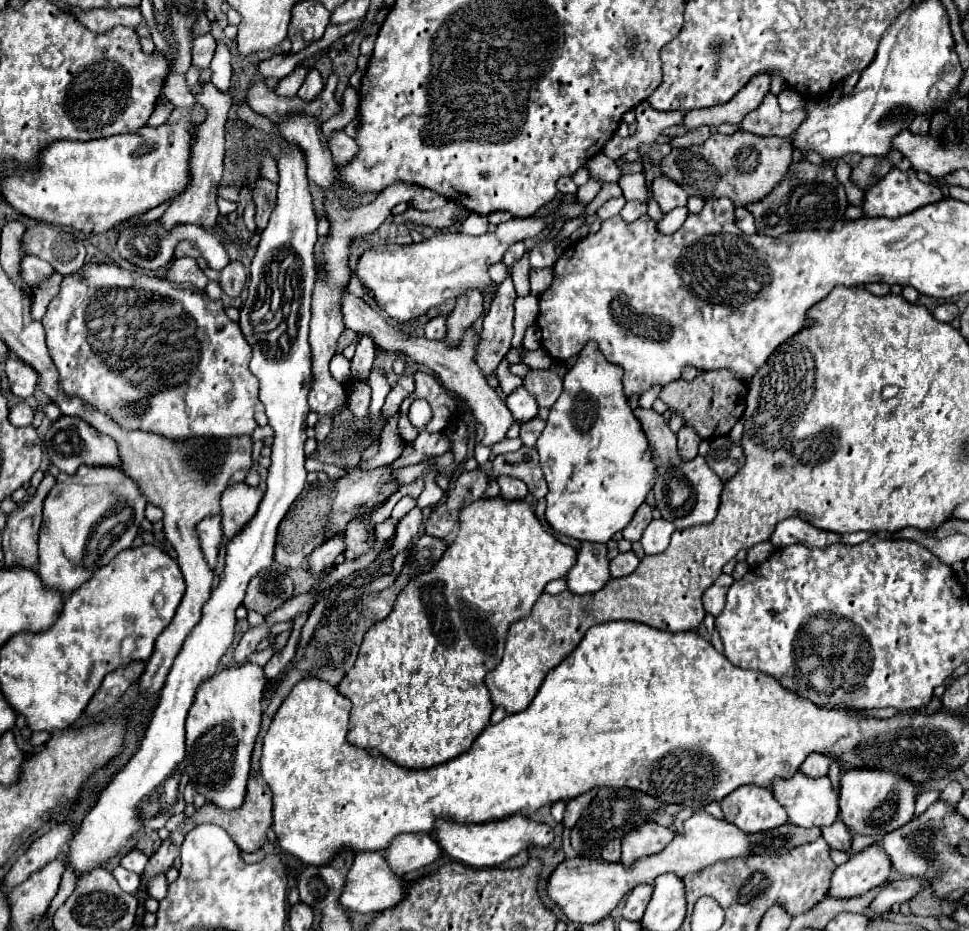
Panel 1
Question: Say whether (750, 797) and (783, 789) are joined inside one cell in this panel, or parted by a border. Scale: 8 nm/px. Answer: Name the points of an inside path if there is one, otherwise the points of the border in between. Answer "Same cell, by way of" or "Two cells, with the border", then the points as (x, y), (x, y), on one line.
Two cells, with the border (772, 787), (777, 802), (787, 811), (788, 821)

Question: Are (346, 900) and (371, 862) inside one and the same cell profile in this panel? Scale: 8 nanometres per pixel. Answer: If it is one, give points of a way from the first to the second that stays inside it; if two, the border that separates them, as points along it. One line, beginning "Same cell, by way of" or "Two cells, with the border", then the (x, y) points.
Same cell, by way of (356, 900), (360, 885)

